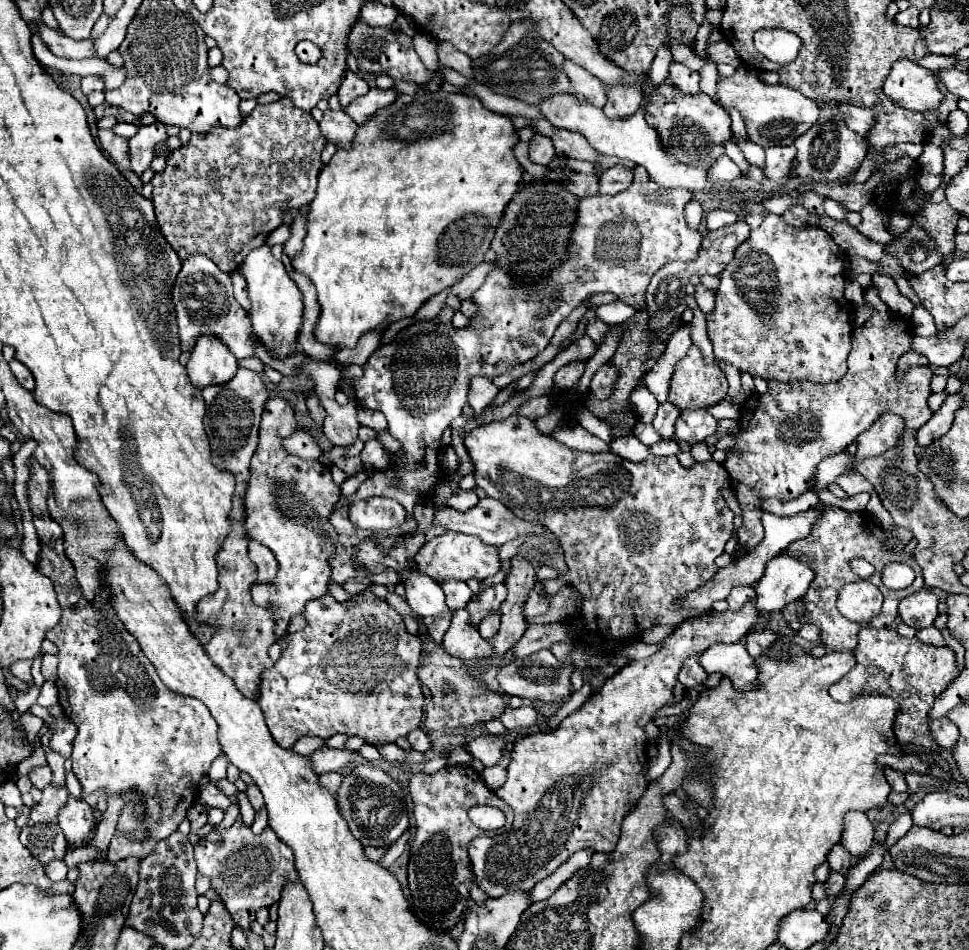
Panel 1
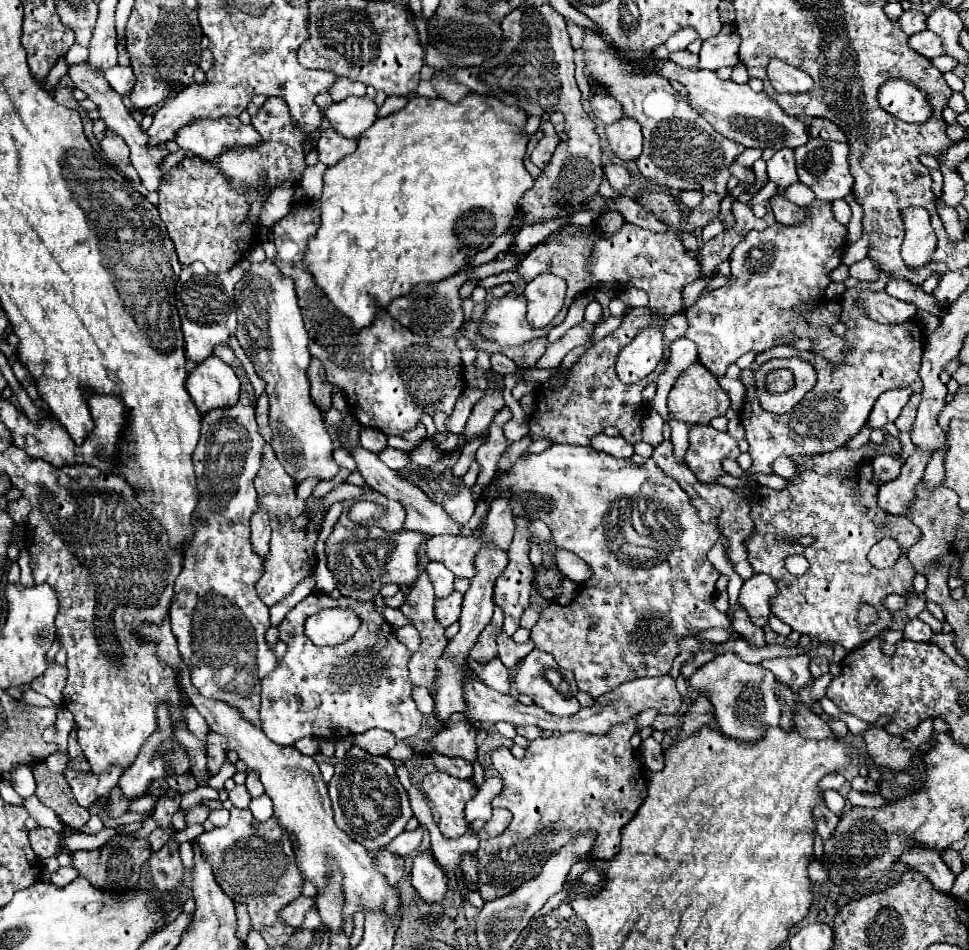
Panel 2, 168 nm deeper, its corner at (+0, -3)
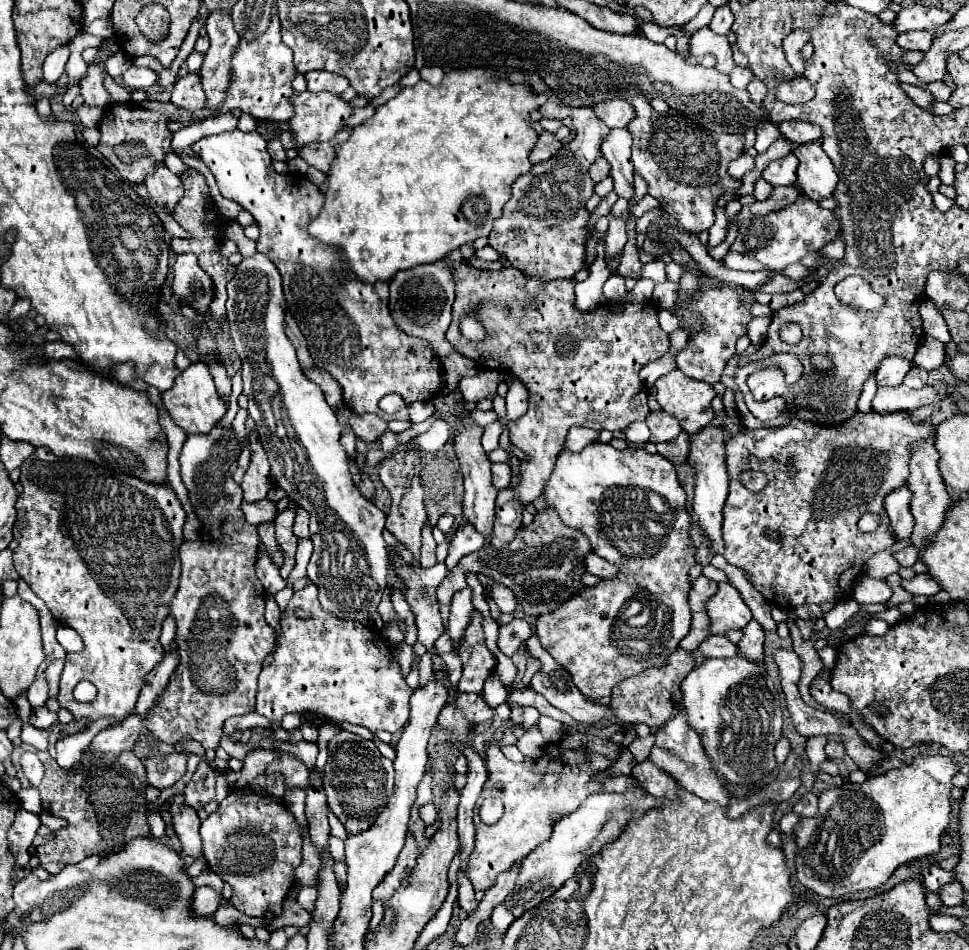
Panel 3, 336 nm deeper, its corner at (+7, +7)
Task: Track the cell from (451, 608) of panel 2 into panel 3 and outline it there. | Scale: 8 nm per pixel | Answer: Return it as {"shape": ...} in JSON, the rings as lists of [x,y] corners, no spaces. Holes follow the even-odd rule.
{"shape":[[[545,509],[543,513],[535,515],[535,521],[529,527],[521,527],[517,537],[505,547],[501,547],[499,555],[495,547],[485,545],[483,549],[463,557],[459,565],[455,565],[455,569],[451,569],[451,573],[439,585],[437,601],[441,605],[449,605],[455,591],[463,589],[465,573],[473,571],[485,573],[495,581],[499,581],[501,585],[507,585],[515,593],[523,611],[527,615],[539,617],[543,613],[551,613],[555,607],[565,603],[571,597],[571,593],[575,593],[577,587],[581,587],[581,581],[577,581],[577,577],[583,575],[583,559],[587,553],[591,553],[587,537],[563,525],[563,521],[553,509]]]}

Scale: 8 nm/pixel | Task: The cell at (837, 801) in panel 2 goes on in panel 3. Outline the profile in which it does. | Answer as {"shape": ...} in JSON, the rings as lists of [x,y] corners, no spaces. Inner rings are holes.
{"shape":[[[816,736],[811,737],[809,741],[807,741],[807,757],[809,757],[809,761],[811,761],[811,773],[817,777],[817,773],[821,771],[821,763],[825,761],[825,751],[823,751],[823,747],[825,747],[825,743],[829,740],[834,740],[838,743],[843,743],[842,739],[839,736]]]}

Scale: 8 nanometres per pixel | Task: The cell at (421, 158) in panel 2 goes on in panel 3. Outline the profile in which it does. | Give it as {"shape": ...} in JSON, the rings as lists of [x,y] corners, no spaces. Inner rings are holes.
{"shape":[[[467,69],[467,71],[449,71],[439,87],[431,87],[425,81],[419,81],[413,87],[403,87],[399,95],[389,99],[385,105],[377,107],[375,115],[365,123],[353,127],[351,137],[335,145],[335,159],[327,173],[327,191],[325,191],[325,205],[321,207],[319,217],[309,223],[309,235],[317,241],[337,247],[341,255],[341,263],[345,265],[347,273],[357,277],[359,281],[391,281],[397,271],[411,269],[423,263],[435,263],[447,257],[453,249],[459,249],[465,243],[473,243],[479,237],[489,237],[497,215],[501,217],[505,203],[511,199],[511,185],[517,181],[519,175],[525,175],[529,165],[529,151],[537,141],[537,133],[529,125],[529,113],[541,107],[547,101],[545,95],[535,95],[527,85],[513,85],[507,79],[493,79],[491,69]]]}

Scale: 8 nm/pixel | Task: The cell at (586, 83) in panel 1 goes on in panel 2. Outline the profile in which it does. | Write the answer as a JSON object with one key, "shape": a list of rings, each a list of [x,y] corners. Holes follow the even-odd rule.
{"shape":[[[594,95],[592,97],[592,111],[606,125],[612,125],[624,117],[622,105],[610,95]]]}

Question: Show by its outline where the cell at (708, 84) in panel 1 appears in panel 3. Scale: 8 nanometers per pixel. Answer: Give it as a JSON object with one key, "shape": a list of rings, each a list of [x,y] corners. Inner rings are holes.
{"shape":[[[725,5],[725,7],[719,7],[717,11],[715,11],[715,17],[713,17],[713,21],[709,23],[709,29],[713,31],[713,33],[717,33],[717,35],[729,35],[729,31],[731,31],[731,25],[733,25],[733,13],[731,13],[731,9]]]}

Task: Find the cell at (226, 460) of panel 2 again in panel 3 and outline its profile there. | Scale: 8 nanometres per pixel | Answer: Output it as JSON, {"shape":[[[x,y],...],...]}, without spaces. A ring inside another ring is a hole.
{"shape":[[[215,425],[211,433],[193,433],[183,443],[179,455],[181,477],[203,531],[195,541],[183,541],[179,549],[181,579],[169,615],[175,617],[175,643],[181,663],[157,707],[143,719],[133,713],[123,723],[101,731],[91,741],[93,753],[119,755],[131,749],[141,733],[151,733],[171,745],[187,735],[205,749],[217,749],[223,723],[233,715],[255,711],[257,677],[267,653],[275,647],[275,631],[263,617],[265,591],[255,577],[259,535],[241,511],[243,491],[233,479],[237,459],[239,439],[235,429]]]}

